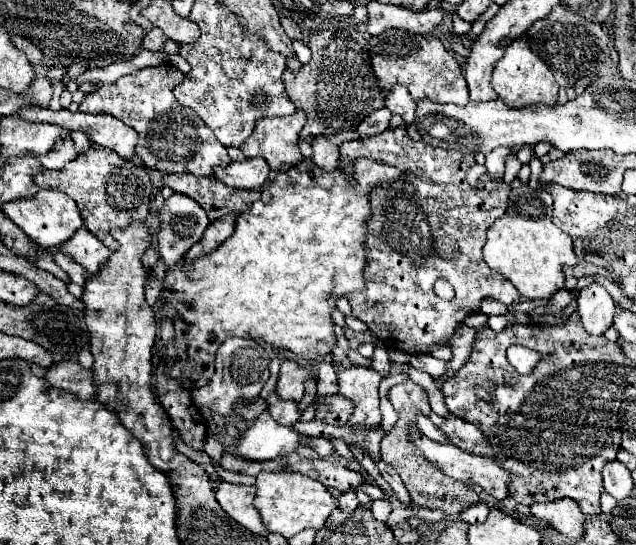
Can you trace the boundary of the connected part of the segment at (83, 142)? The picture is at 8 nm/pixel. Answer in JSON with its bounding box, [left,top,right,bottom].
[71,131,91,154]

